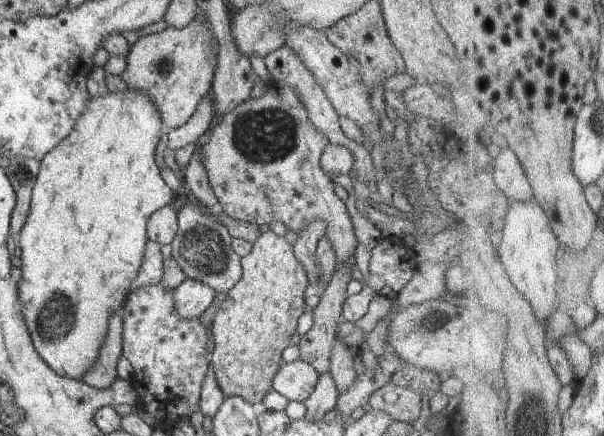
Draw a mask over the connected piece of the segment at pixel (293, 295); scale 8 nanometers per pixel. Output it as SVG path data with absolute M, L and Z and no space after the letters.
M272 230L263 233L257 239L251 252L241 258L241 264L241 278L220 304L213 321L215 347L210 353L210 363L215 371L217 386L222 390L225 399L238 396L260 409L265 395L273 390L274 376L283 363L282 354L290 345L290 339L297 331L298 322L306 309L304 291L309 285L310 277L296 259L293 244Z

